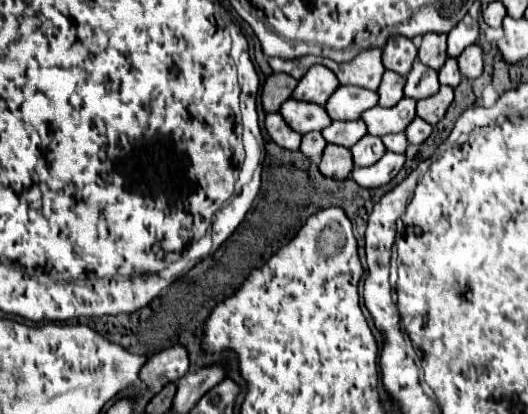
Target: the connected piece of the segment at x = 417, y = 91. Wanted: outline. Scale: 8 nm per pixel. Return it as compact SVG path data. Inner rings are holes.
M415 60L413 70L405 78L403 94L407 98L413 98L413 100L423 100L423 98L429 98L429 96L437 94L437 90L439 90L437 72L433 68L425 68L425 64Z

